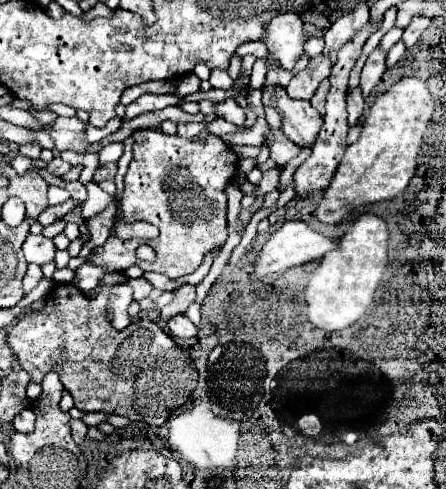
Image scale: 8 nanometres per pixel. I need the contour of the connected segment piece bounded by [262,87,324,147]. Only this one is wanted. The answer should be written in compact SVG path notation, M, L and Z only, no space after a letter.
M282 87L262 89L262 103L274 107L282 117L282 131L298 147L312 147L322 127L322 115L310 101L290 99Z

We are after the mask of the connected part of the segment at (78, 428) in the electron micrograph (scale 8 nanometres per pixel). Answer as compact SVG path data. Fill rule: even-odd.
M76 419L70 421L70 427L72 427L72 439L74 439L76 443L82 443L82 441L86 439L88 427L86 427L82 421L76 421Z

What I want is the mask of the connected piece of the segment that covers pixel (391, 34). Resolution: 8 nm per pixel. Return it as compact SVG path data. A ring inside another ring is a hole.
M392 27L392 29L382 37L382 41L380 41L380 49L382 49L384 53L388 53L388 51L390 51L390 47L392 47L394 43L398 43L398 41L400 41L400 37L402 37L402 29Z

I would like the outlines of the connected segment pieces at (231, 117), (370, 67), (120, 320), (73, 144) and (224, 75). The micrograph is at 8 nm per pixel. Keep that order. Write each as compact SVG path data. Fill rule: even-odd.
M226 99L226 101L218 103L214 113L220 115L220 117L224 117L226 121L230 121L230 123L234 123L234 125L242 125L244 119L246 119L246 117L244 117L244 109L242 109L234 99Z
M374 49L374 51L370 53L370 57L368 57L368 61L366 61L364 69L362 69L362 75L360 75L360 87L362 87L364 99L366 99L366 97L372 93L372 89L380 83L382 75L384 75L384 71L386 71L384 61L386 61L386 55L380 53L380 49Z
M116 285L108 301L108 317L116 331L122 331L132 323L128 315L130 303L132 303L132 289L128 285Z
M58 117L52 123L52 139L56 143L58 151L74 151L84 155L86 145L86 123L82 123L78 117Z
M212 69L212 73L210 73L210 83L212 83L212 87L218 87L218 89L228 89L228 87L232 87L232 79L230 79L230 75L228 75L228 71L226 69Z

